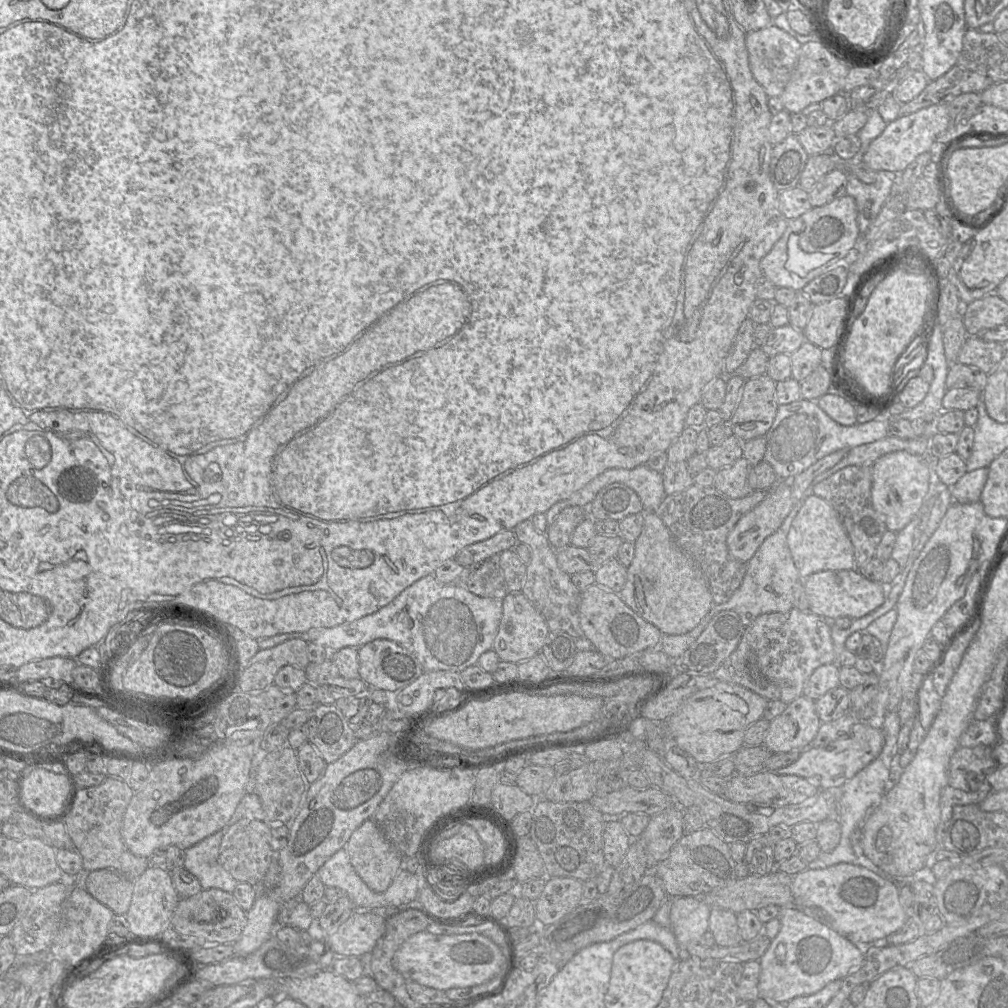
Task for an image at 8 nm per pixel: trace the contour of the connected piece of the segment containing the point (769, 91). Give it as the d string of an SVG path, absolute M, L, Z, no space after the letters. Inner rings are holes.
M773 23L760 30L746 33L750 70L768 97L780 96L784 91L798 64L801 46L802 44L796 38Z

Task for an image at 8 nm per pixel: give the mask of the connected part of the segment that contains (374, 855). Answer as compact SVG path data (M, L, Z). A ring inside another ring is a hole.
M373 819L365 820L352 833L344 847L356 872L371 890L378 893L387 890L403 866L404 858L385 838Z

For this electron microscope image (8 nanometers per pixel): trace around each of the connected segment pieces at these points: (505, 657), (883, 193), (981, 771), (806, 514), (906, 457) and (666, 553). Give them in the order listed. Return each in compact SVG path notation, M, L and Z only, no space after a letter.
M510 592L502 599L502 619L492 650L498 655L500 661L520 663L540 654L545 643L549 628L527 597L520 592Z
M878 171L877 181L866 184L855 175L848 174L846 194L853 197L857 205L857 224L860 234L866 233L893 191L898 173Z
M990 746L959 747L950 759L948 785L976 792L996 767Z
M810 495L792 521L787 543L794 564L802 578L827 570L857 569L853 545L837 511L824 499Z
M899 450L885 454L872 465L871 498L888 530L898 532L917 514L929 489L929 459Z
M644 512L643 529L634 542L634 557L626 569L626 582L618 594L630 609L657 627L662 634L690 632L715 605L705 574L694 559L677 546L668 528L655 512Z

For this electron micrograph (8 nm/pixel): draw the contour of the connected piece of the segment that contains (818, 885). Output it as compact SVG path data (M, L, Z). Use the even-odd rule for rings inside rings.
M838 863L823 869L806 868L793 876L791 892L796 907L819 908L826 924L859 947L883 943L908 918L899 900L899 888L855 864Z

